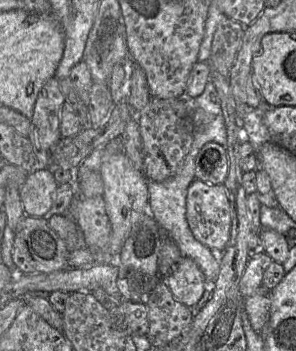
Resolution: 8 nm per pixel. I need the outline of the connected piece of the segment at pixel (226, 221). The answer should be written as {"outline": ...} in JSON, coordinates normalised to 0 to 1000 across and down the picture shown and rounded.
{"outline":[[[659,507],[635,533],[628,618],[662,681],[713,715],[750,721],[780,655],[780,593],[770,544],[757,524],[706,524]]]}

